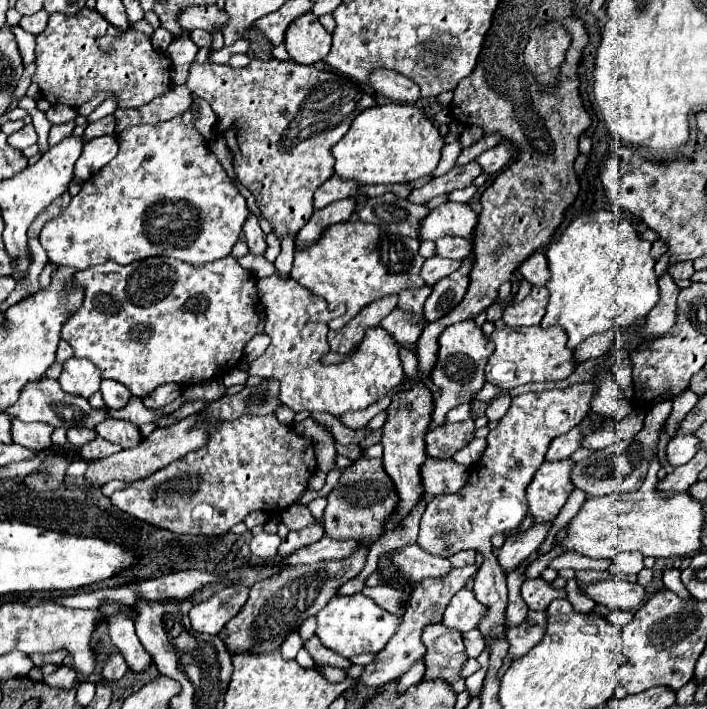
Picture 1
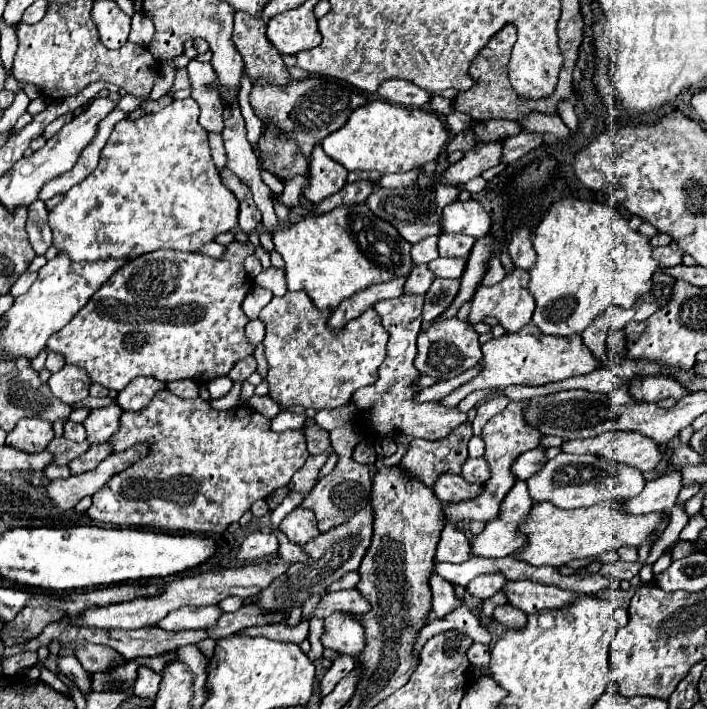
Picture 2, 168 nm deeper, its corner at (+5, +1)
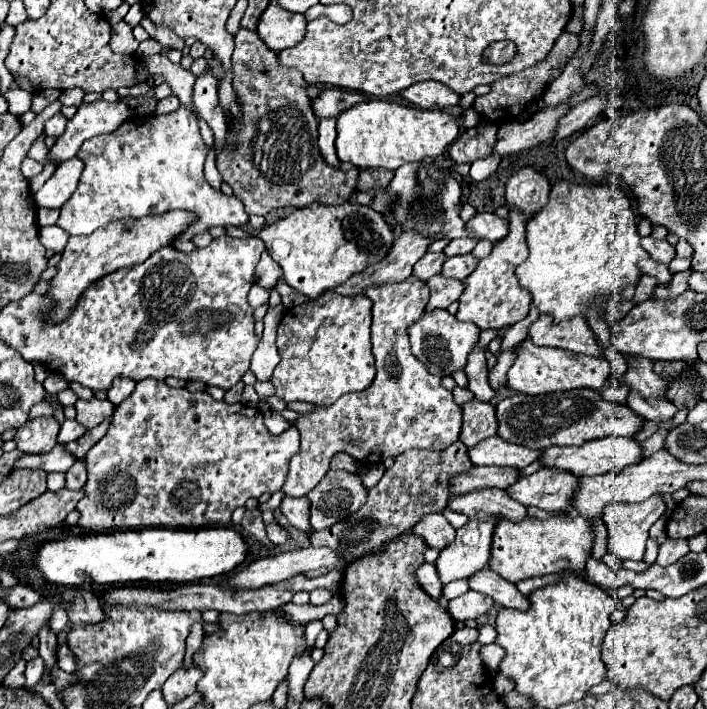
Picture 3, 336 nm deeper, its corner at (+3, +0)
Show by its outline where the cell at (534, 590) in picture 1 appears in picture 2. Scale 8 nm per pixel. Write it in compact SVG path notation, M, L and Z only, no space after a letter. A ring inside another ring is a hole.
M506 582L502 586L502 592L508 598L508 604L520 608L526 614L540 612L540 610L554 610L562 608L564 604L570 604L578 594L560 590L556 586L546 586L546 584L536 584L536 582Z

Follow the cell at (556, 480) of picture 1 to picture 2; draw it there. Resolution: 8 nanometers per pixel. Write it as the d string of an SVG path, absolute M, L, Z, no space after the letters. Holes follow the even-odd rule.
M516 482L514 488L502 500L498 516L484 524L484 530L470 538L470 556L480 558L504 558L522 546L518 536L518 524L530 512L532 498L528 496L526 482Z

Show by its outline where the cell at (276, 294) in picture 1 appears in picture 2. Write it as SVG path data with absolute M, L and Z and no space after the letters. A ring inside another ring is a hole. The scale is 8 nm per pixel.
M286 292L282 298L272 298L272 302L260 312L260 320L266 324L266 360L270 364L268 370L268 384L272 396L284 404L300 404L304 408L338 408L350 402L352 394L362 388L374 384L378 380L378 366L386 358L386 342L388 342L388 332L382 328L378 314L374 308L368 308L362 316L346 322L344 328L332 330L328 328L332 312L318 312L314 308L312 300L306 296L306 292Z

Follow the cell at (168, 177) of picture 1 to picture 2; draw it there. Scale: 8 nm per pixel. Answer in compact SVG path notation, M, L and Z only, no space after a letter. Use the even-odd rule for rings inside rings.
M184 98L174 100L162 108L162 112L118 122L102 148L98 168L86 180L70 188L64 200L50 212L54 246L66 252L74 262L138 258L160 248L198 252L204 244L212 242L216 234L234 230L238 226L238 200L220 182L208 148L208 132L198 124L198 114L198 104L192 98Z

